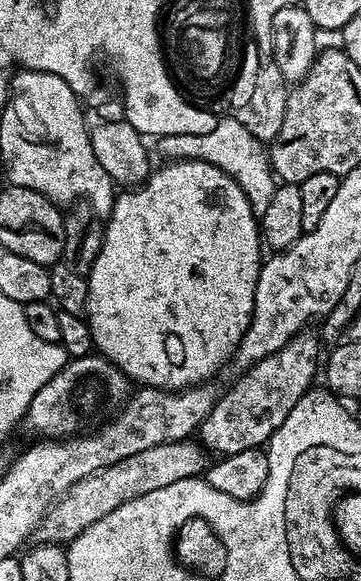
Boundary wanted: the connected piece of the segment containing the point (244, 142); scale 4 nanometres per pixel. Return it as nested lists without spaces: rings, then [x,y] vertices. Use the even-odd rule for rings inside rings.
[[[222,116],[217,126],[207,135],[167,135],[160,138],[159,145],[166,153],[166,158],[183,161],[206,161],[219,171],[227,171],[239,187],[243,187],[243,195],[251,203],[254,213],[267,211],[267,203],[271,203],[271,195],[275,188],[275,174],[269,163],[267,149],[234,117]]]

